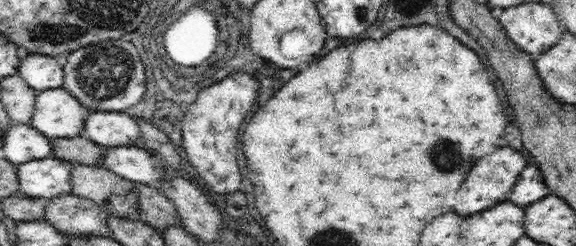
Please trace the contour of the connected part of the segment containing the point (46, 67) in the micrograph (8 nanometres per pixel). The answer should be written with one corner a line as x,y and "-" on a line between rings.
23,52
18,74
38,93
63,87
63,65
50,55

